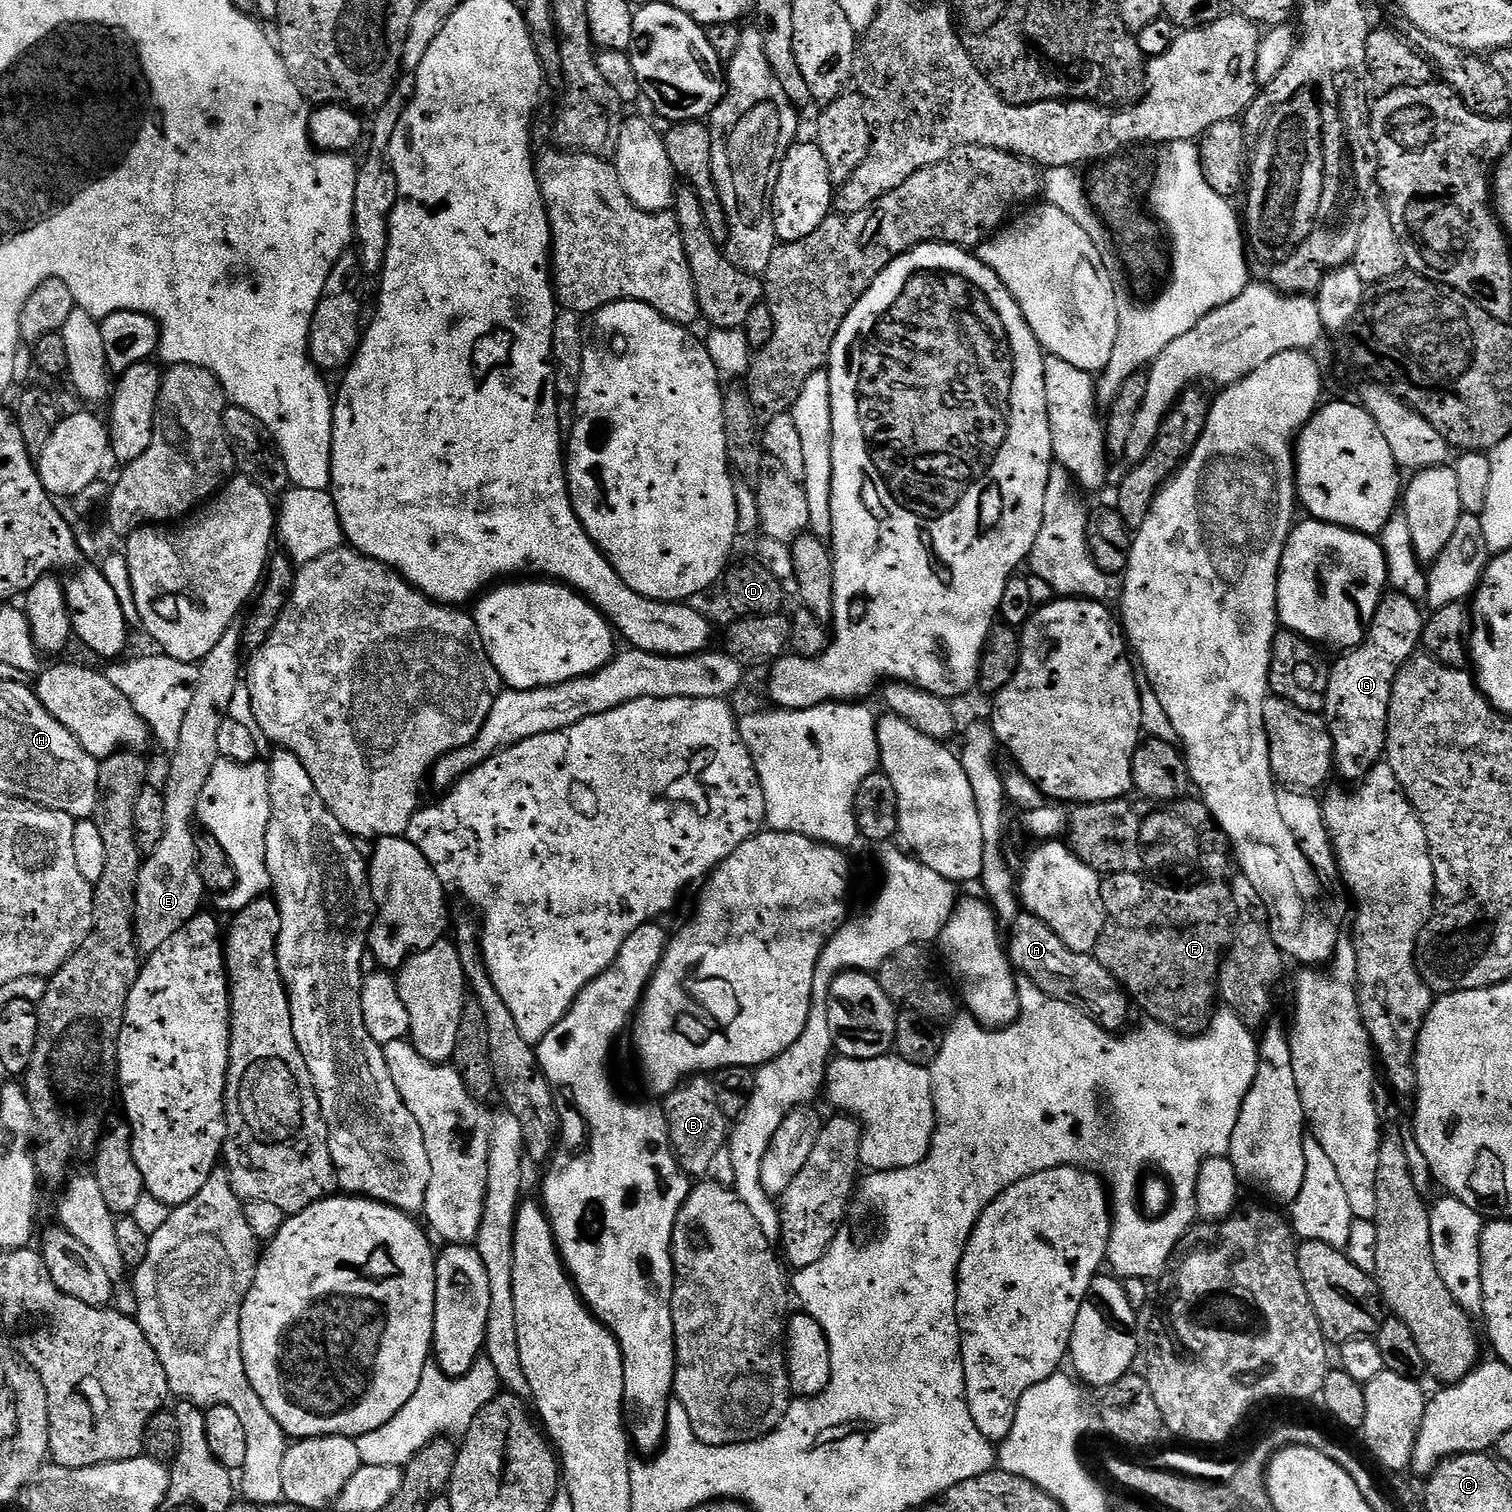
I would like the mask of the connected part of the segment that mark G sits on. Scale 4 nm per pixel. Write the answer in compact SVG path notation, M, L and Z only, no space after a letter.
M1392 590L1380 599L1378 610L1368 627L1368 634L1356 648L1347 649L1344 656L1335 665L1331 665L1322 713L1328 721L1328 733L1332 739L1332 758L1335 771L1340 772L1344 780L1359 782L1370 769L1381 763L1386 749L1384 743L1388 737L1388 715L1390 714L1390 694L1394 690L1394 678L1398 670L1411 658L1417 655L1424 635L1425 613L1420 613L1421 605L1402 593Z

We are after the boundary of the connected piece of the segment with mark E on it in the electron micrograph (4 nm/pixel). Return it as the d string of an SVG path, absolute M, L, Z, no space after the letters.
M239 623L228 627L226 634L218 638L218 646L206 654L206 658L198 664L198 682L192 688L190 706L186 710L186 719L182 721L182 734L178 734L178 744L171 753L172 765L168 768L168 785L163 785L162 791L166 802L166 834L162 834L162 842L153 852L147 853L146 859L141 863L140 873L136 879L136 946L141 953L150 954L167 942L169 938L182 926L186 926L201 911L200 899L206 896L206 889L200 871L198 870L199 854L196 852L197 829L192 823L197 823L199 799L202 790L206 787L207 779L214 766L222 759L218 750L218 729L222 722L229 719L231 708L236 704L236 691L242 682L242 628Z

